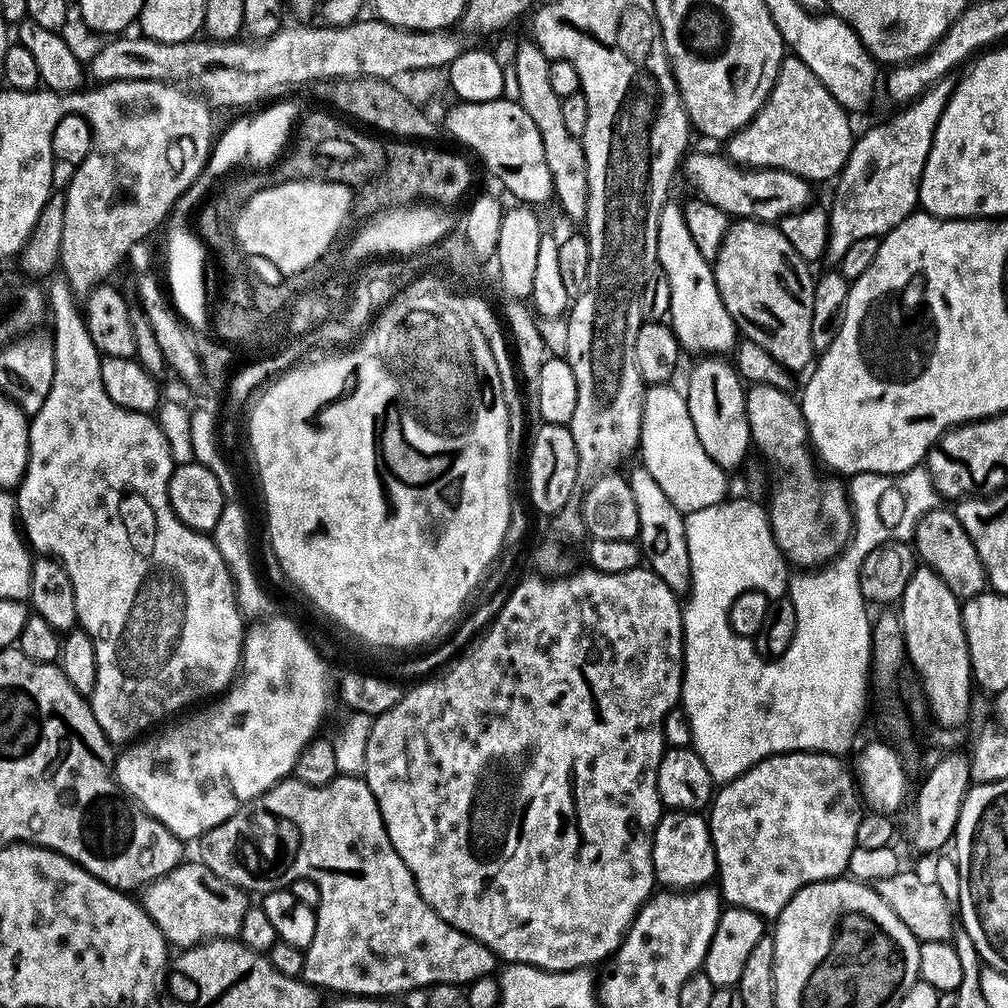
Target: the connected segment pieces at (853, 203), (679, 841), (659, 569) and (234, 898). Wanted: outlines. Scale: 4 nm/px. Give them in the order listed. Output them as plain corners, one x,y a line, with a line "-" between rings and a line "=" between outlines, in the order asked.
951,75
944,76
937,84
933,84
924,91
921,96
909,101
902,109
899,109
898,114
868,129
861,137
859,135
853,141
849,158
836,182
838,186
832,206
828,208
827,249
822,257
824,262
830,263
828,265
839,265
842,255
846,254
854,242
866,237
883,237
917,209
921,175
924,173
926,158
933,144
933,135
955,85
955,79
=
680,809
661,815
652,835
652,873
656,875
656,884
668,890
698,888
717,875
716,851
707,815
=
636,466
630,470
627,469
626,475
630,491
634,494
634,503
638,506
638,545
647,567
651,568
654,574
658,574
658,578
662,578
662,582
666,582
666,586
673,592
687,593
688,586
692,583
692,575
690,574
690,550
686,546
685,513
680,512
678,506
670,502
670,498
666,498
662,486
658,486
658,482
650,478
650,470
=
192,858
170,870
153,884
146,884
142,889
142,906
146,914
158,926
169,945
183,950
193,944
202,944
205,940
231,940
239,937
242,930
242,918
250,907
249,893
218,878
210,866
201,864

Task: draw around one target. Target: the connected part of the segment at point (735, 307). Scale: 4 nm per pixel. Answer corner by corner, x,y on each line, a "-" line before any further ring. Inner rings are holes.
743,218
733,219
729,223
728,233
726,238
722,238
722,246
714,261
718,294
743,339
758,342
762,350
770,350
770,354
774,354
774,358
793,374
813,363
812,319
816,281
814,272
808,268
811,268
809,261
802,259
798,250
786,242
786,234
782,234
775,223

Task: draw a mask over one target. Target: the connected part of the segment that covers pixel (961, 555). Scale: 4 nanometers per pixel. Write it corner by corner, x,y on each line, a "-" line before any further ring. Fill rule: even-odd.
937,506
924,513
924,517
916,524
914,551
925,565
931,567
946,582
958,600
963,602
971,596
985,591
984,567
982,558
978,558
978,550
974,550
974,542
970,542
970,534
958,522
955,511
951,507

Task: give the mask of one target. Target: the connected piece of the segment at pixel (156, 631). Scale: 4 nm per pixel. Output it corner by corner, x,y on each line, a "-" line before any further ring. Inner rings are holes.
60,274
49,279
47,283
49,284
46,284
46,299
50,309
50,320
56,323
56,336
51,337
54,350
54,374
50,394
46,394
46,402
42,402
42,410
38,410
38,414
31,417
28,425
28,465
20,480
20,487
14,492
16,515
22,535
30,545
31,551
59,560
66,574
70,574
70,582
74,585
74,606
78,606
79,627
90,634
96,651
96,685
90,693
92,713
98,726
102,726
106,738
112,741
113,745
124,746
135,741
141,734
147,733
153,726
183,713
185,711
183,708
187,704
199,705
209,698
215,698
227,692
240,671
240,656
244,653
246,618
236,605
236,587
232,585
232,575
222,554
218,554
216,541
211,535
195,532
193,528
183,524
170,506
168,483
172,477
174,461
168,449
166,434
162,434
160,429
159,419
147,412
126,410
118,406
114,398
110,398
110,394
106,394
106,386
102,386
102,366
100,365
102,357
86,330
77,297
72,295
68,279

